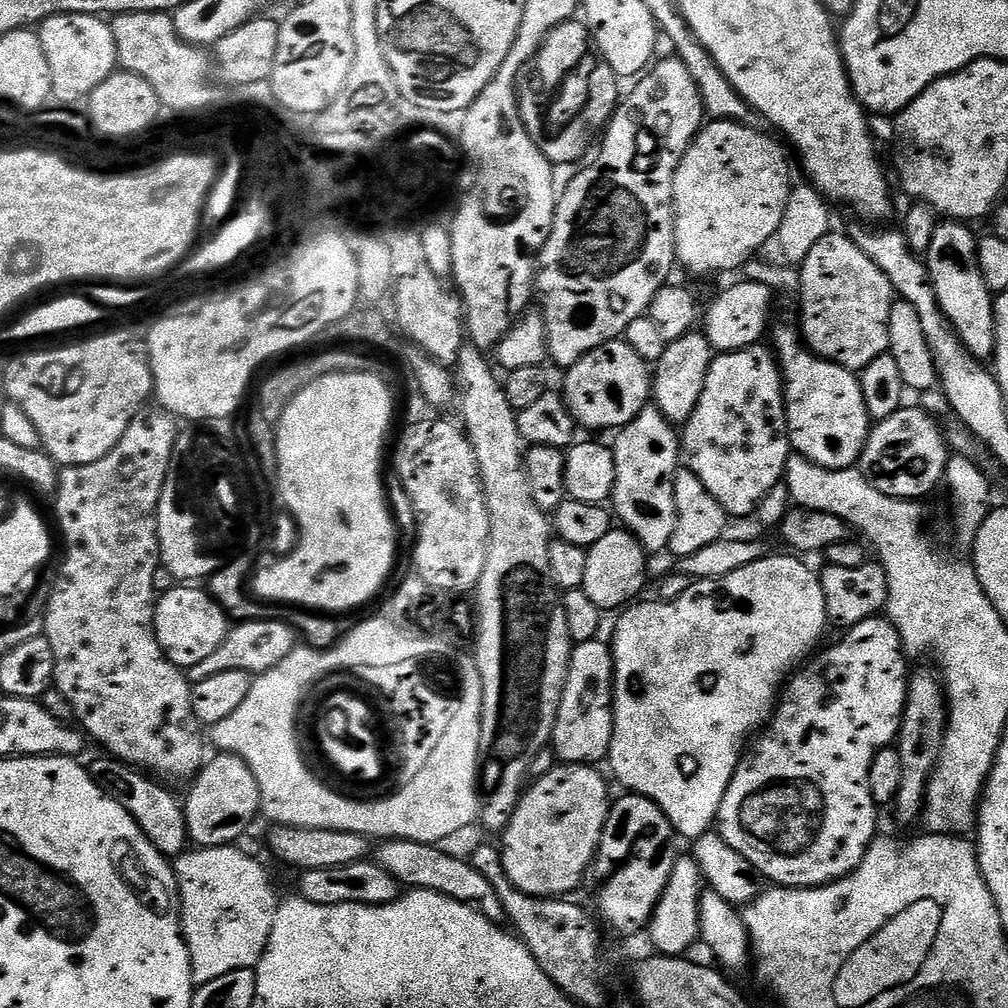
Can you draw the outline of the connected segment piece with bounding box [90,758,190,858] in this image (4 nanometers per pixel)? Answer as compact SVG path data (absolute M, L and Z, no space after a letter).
M103 758L90 764L92 781L114 802L118 802L130 814L130 818L146 834L146 838L166 858L175 858L189 847L188 827L184 817L181 797L171 792L171 787L157 782L151 775L131 764L115 758Z

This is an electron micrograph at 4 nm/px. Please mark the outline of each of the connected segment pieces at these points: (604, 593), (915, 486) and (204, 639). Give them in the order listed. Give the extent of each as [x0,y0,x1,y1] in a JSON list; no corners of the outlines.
[[584,527,649,610],[858,406,950,501],[154,586,230,670]]

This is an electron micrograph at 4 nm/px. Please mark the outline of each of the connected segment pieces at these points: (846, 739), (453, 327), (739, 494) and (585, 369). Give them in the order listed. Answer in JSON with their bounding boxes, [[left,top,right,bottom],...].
[[720,620,910,888],[395,266,466,365],[682,346,790,518],[563,339,653,430]]

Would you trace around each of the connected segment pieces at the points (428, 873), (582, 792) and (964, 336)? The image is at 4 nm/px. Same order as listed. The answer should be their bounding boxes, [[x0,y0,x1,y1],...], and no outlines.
[[374,840,505,922],[500,764,610,897],[926,222,998,362]]

